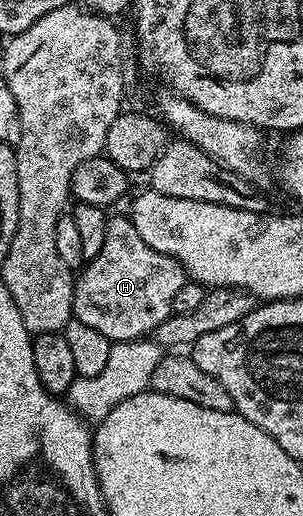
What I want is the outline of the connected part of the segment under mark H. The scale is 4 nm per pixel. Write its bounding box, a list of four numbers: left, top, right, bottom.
[73,215,188,343]

